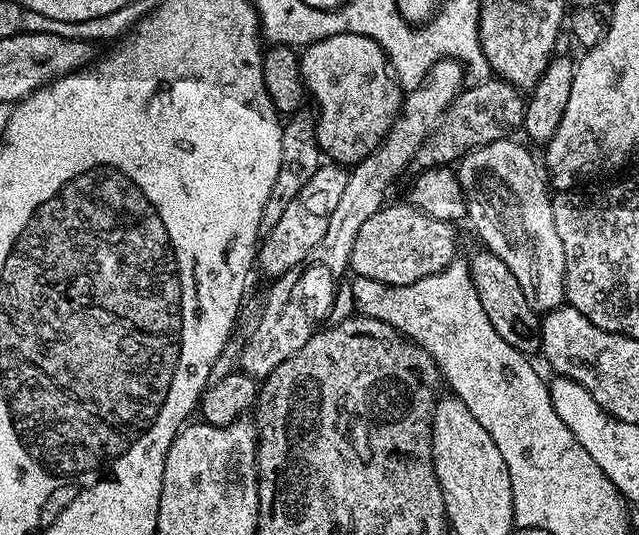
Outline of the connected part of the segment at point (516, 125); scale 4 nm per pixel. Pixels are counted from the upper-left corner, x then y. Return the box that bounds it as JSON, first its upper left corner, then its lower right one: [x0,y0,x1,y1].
[415,79,525,171]

